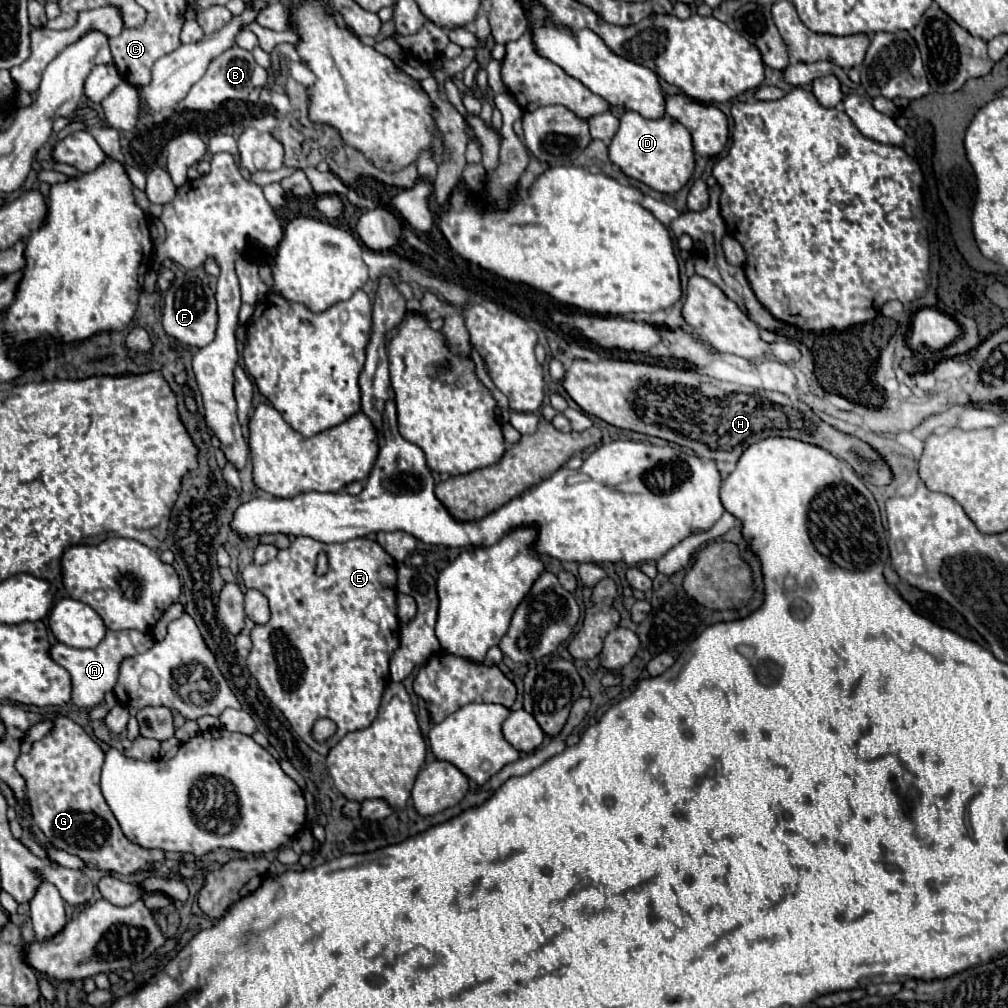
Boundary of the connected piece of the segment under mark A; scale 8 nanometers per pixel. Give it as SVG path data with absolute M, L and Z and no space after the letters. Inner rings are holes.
M107 630L105 638L101 640L101 644L93 650L77 650L65 644L55 644L51 646L51 658L61 664L69 674L71 674L71 682L73 682L73 704L79 708L95 708L103 702L105 694L109 690L113 690L113 686L117 684L117 674L119 674L119 664L123 658L141 654L143 650L149 650L155 644L153 636L147 632L139 632L139 630Z

